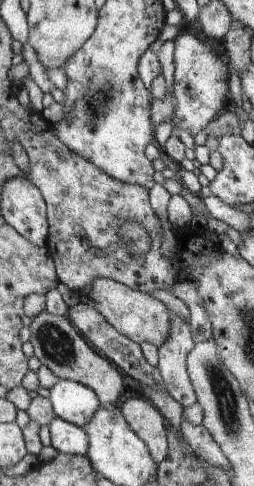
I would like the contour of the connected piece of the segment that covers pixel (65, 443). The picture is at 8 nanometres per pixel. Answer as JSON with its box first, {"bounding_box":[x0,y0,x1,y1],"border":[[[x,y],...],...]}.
{"bounding_box":[49,417,89,456],"border":[[[55,417],[49,423],[49,431],[51,432],[51,446],[60,454],[86,456],[89,438],[81,427]]]}

